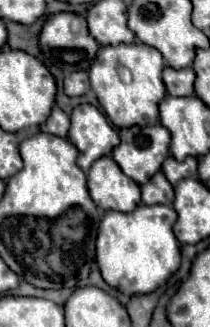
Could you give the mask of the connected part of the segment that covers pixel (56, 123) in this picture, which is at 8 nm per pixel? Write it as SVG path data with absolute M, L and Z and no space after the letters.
M54 106L48 122L44 122L40 126L40 130L48 132L48 134L56 134L56 136L66 138L68 136L68 130L70 130L70 116L64 110L60 110L58 106Z

